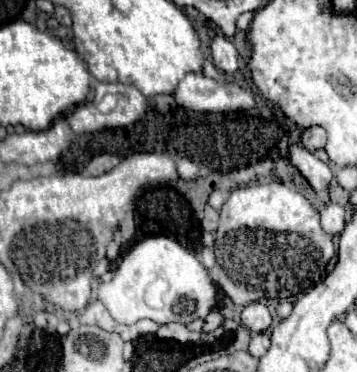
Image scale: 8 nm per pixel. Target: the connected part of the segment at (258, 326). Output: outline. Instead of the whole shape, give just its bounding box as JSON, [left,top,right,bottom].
[242,303,272,333]

